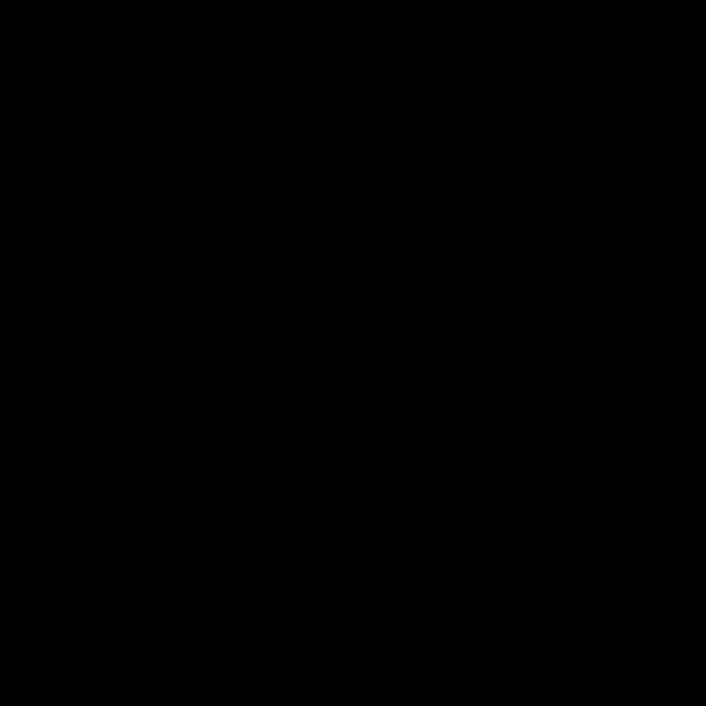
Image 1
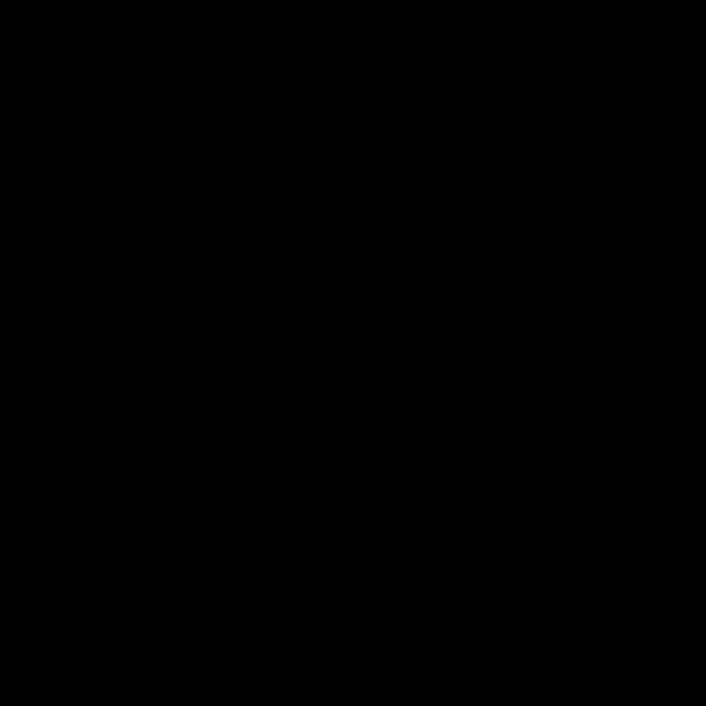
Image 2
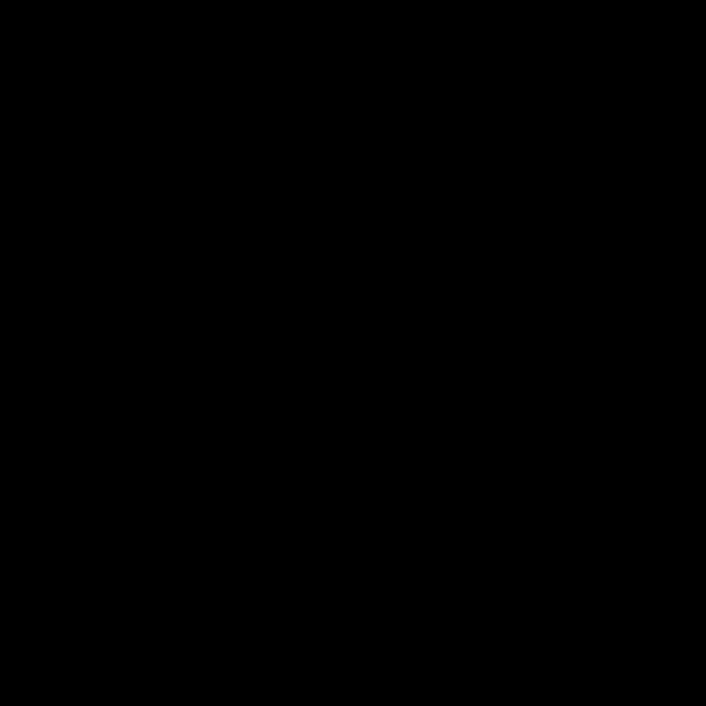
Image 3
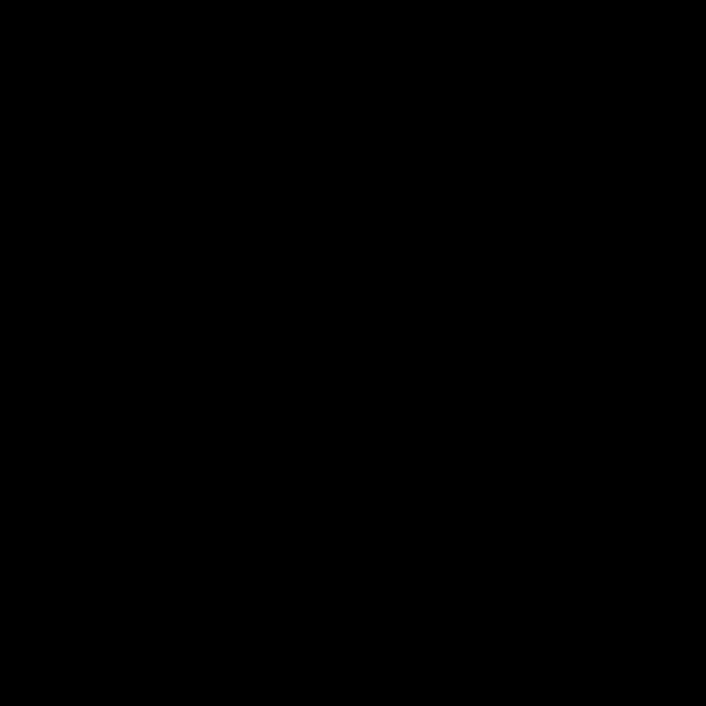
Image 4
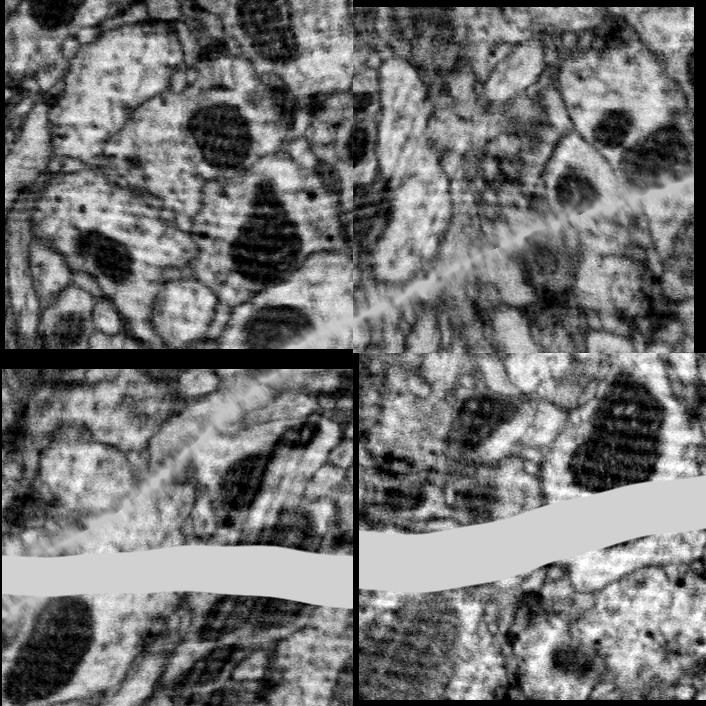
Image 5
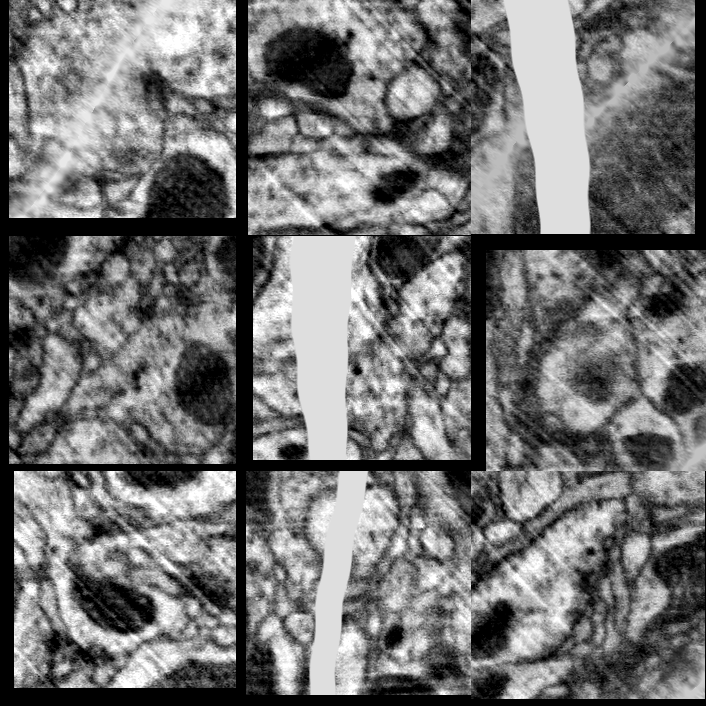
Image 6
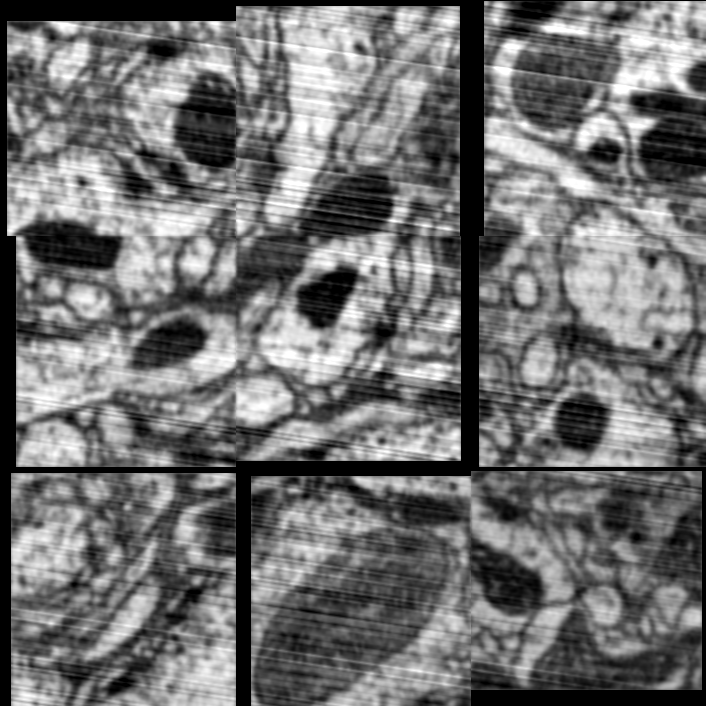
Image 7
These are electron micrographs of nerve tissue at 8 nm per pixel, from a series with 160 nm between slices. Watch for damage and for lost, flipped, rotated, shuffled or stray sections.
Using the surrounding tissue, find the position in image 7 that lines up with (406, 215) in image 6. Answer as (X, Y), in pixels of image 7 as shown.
(162, 393)

